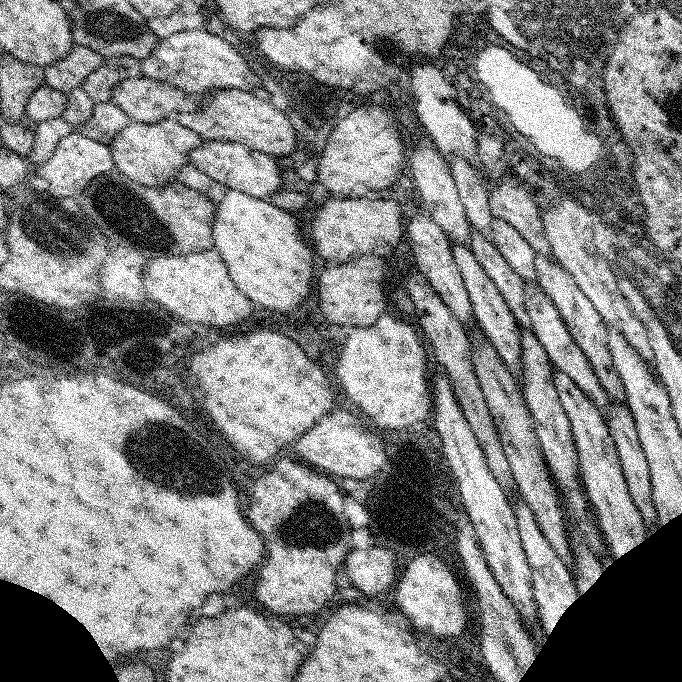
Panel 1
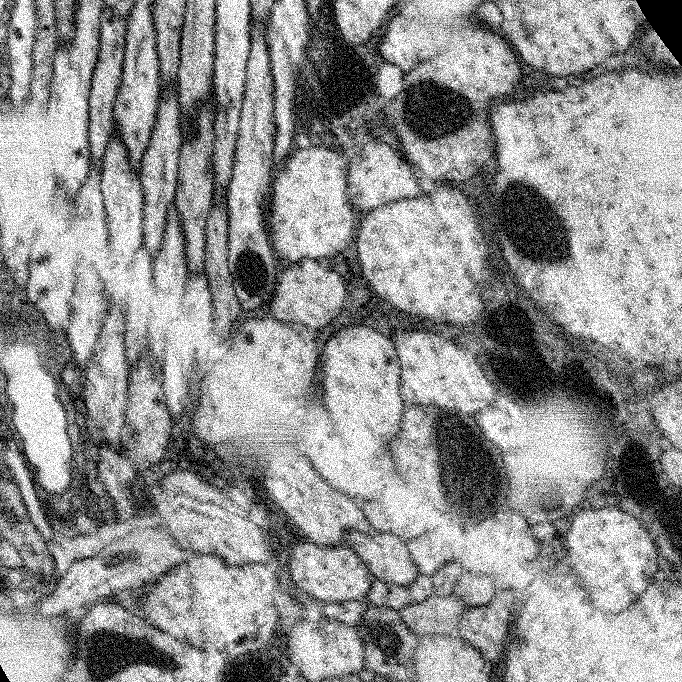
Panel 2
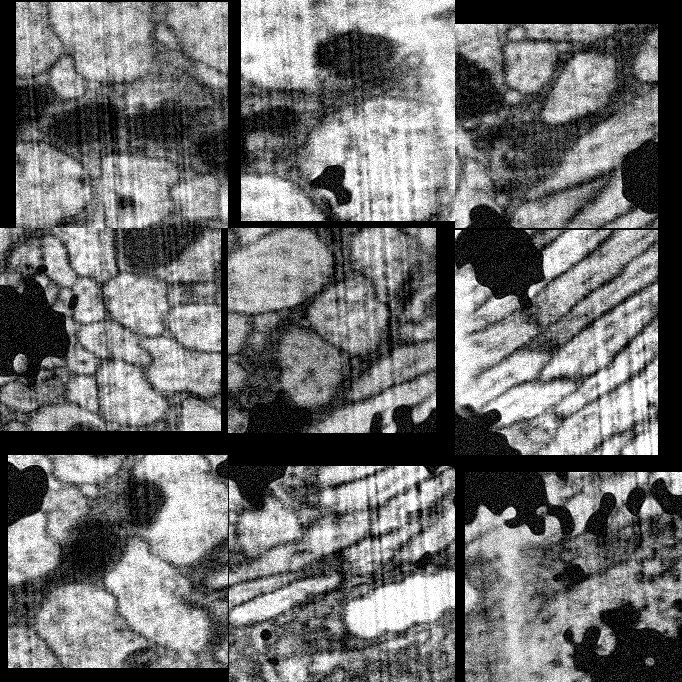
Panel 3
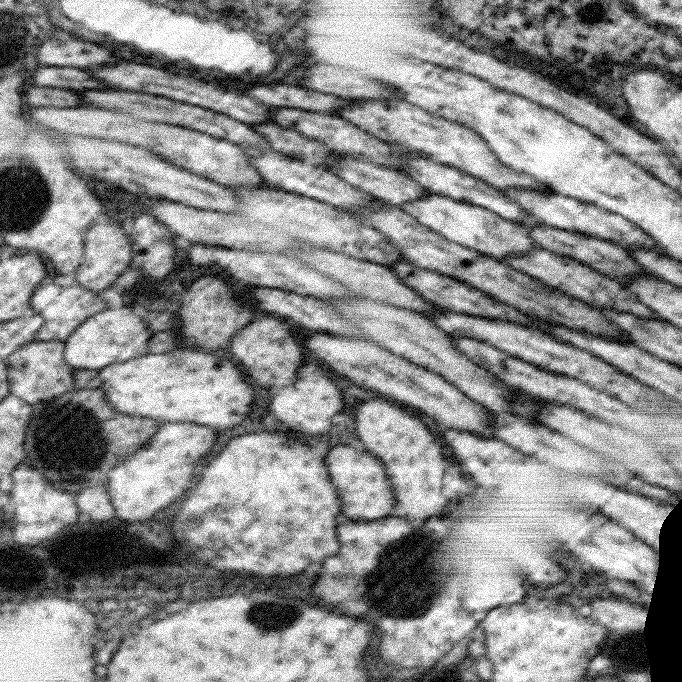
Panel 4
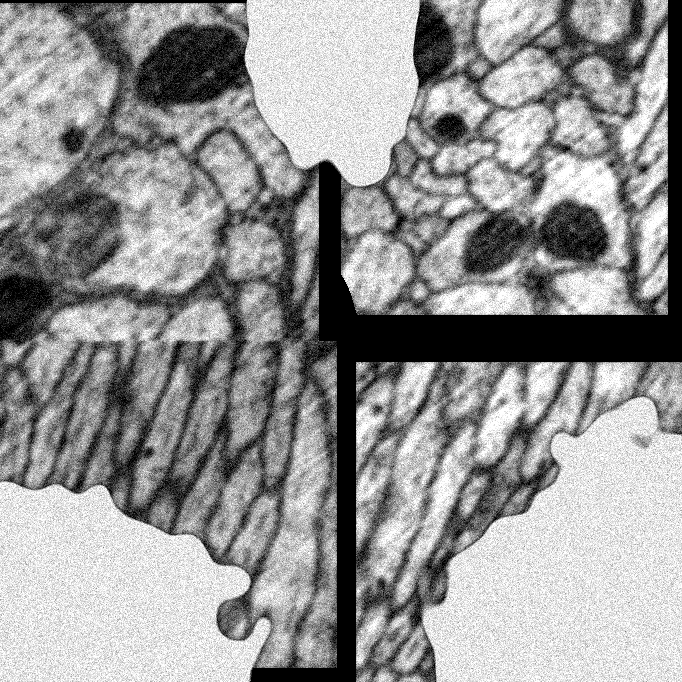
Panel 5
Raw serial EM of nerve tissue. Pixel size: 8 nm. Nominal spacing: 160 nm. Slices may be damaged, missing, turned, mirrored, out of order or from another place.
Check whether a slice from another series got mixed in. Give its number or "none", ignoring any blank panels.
none

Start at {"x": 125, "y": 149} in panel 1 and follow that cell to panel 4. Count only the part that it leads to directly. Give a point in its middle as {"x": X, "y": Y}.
{"x": 37, "y": 371}

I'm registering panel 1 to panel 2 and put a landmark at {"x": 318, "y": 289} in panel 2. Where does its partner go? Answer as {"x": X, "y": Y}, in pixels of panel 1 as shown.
{"x": 325, "y": 309}

